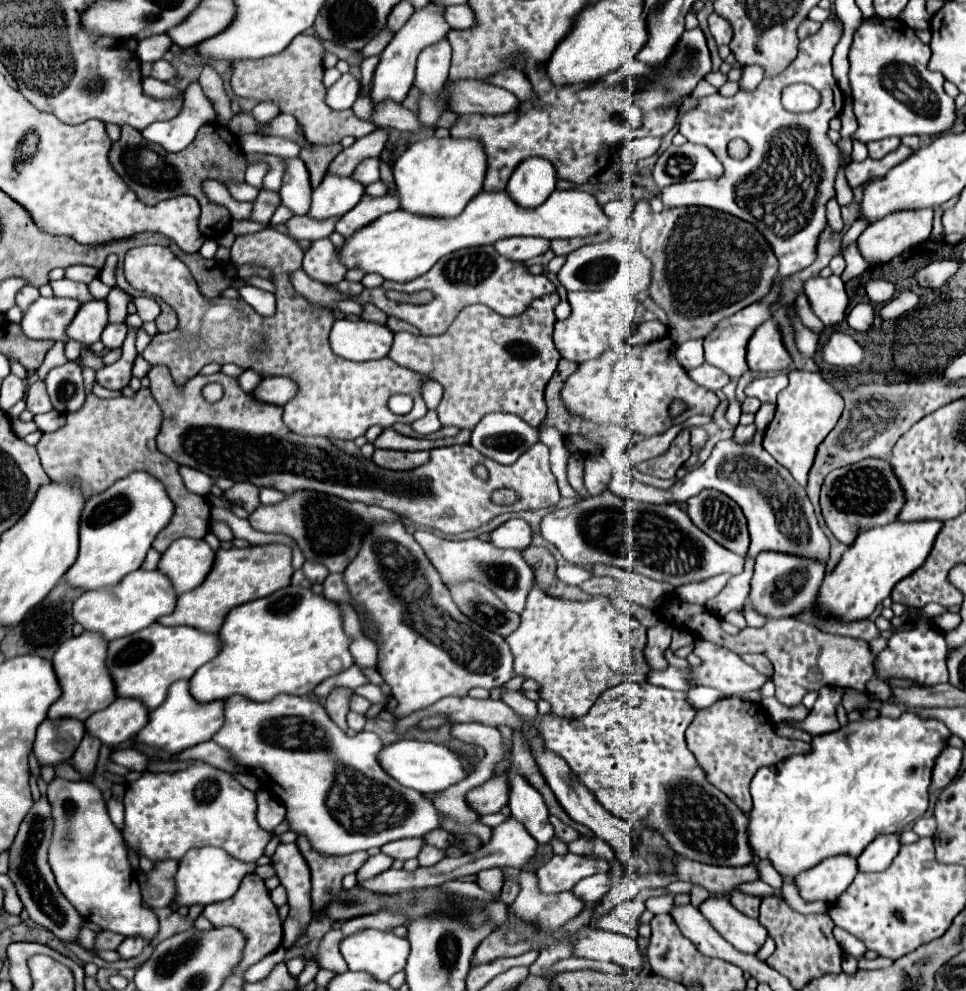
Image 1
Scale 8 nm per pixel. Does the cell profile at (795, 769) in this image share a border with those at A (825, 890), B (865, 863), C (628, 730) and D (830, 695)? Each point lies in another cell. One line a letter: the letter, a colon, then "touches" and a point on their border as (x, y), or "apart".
A: touches (825, 859)
B: touches (874, 839)
C: touches (748, 836)
D: touches (826, 733)

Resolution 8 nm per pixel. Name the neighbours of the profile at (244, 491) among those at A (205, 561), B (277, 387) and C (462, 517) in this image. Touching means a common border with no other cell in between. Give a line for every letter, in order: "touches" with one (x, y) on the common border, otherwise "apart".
A: apart
B: apart
C: touches (248, 482)

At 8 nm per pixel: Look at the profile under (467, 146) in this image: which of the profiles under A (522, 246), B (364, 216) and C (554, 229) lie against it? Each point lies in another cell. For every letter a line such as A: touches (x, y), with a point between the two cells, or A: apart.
A: apart
B: touches (398, 199)
C: touches (440, 217)

